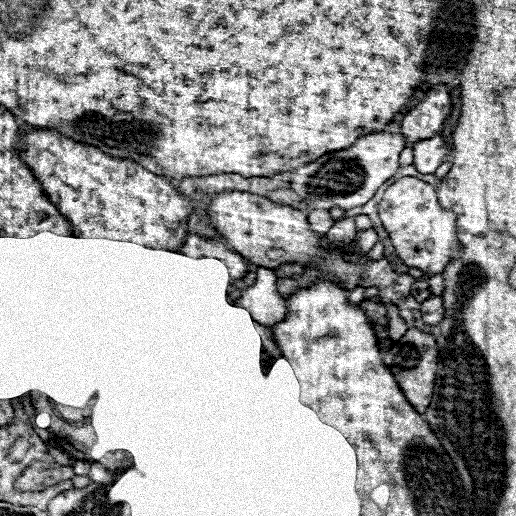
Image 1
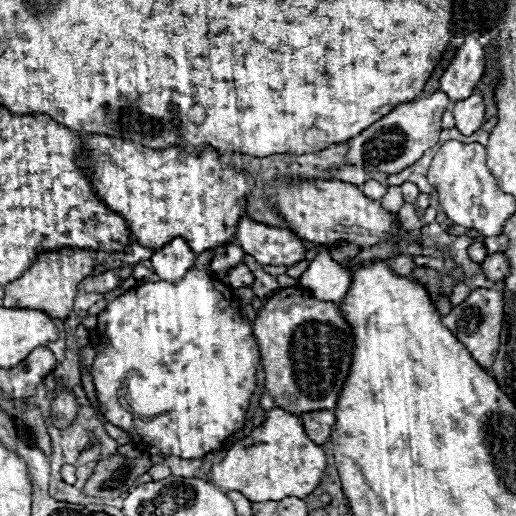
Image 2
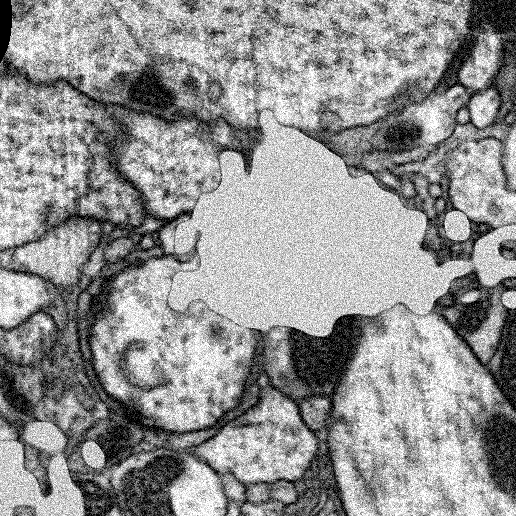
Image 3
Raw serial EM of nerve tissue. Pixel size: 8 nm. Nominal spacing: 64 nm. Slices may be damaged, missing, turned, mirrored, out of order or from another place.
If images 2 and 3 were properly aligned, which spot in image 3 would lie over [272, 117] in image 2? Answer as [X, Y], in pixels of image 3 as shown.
[289, 99]

